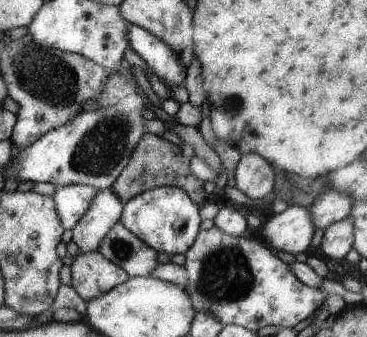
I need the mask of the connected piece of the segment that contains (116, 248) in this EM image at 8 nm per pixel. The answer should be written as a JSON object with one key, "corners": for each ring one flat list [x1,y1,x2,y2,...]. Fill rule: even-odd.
{"corners":[[120,222,103,238,98,251,104,258,123,268,130,277,148,276,159,263,158,252,126,230]]}

